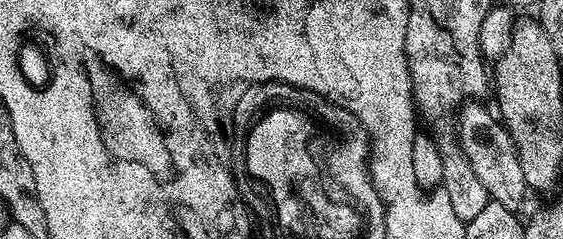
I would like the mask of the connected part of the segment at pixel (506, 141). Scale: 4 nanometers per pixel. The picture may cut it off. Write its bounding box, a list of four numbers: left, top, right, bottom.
[457,101,529,212]

